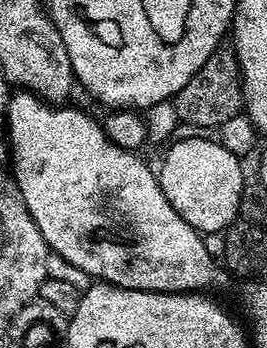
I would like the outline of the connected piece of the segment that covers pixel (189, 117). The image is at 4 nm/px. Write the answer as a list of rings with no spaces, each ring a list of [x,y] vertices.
[[[222,44],[210,52],[206,64],[190,76],[186,88],[177,92],[174,99],[176,114],[179,121],[185,126],[198,126],[201,131],[219,128],[224,122],[228,122],[239,115],[244,108],[244,92],[240,80],[240,66],[236,62],[236,51],[231,45]]]

